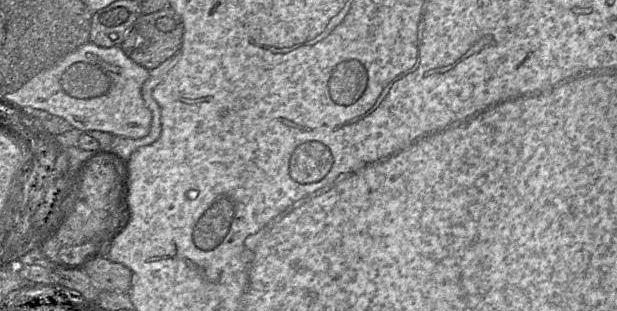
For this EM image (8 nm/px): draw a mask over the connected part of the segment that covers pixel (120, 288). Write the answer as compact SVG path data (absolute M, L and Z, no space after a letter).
M99 254L85 268L93 283L105 291L128 292L132 282L132 272L121 263L110 261Z

